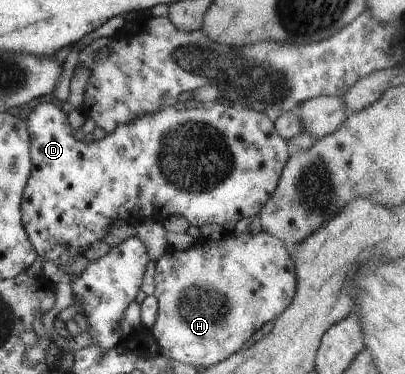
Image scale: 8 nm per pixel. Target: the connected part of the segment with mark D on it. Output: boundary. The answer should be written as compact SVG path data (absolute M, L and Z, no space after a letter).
M218 101L210 108L183 108L175 110L167 107L156 113L145 113L134 118L131 122L126 122L116 126L112 133L106 133L102 140L84 142L76 141L70 136L70 126L67 122L67 109L60 109L54 104L38 104L32 111L28 110L26 119L31 157L31 168L28 174L26 185L24 186L21 202L21 224L28 236L28 241L45 262L52 262L56 266L70 262L72 258L81 254L81 251L92 242L101 240L108 231L108 228L115 221L126 221L131 225L136 225L145 219L163 222L171 215L182 216L189 225L200 227L205 224L217 224L221 227L227 222L238 222L244 217L258 215L260 208L272 197L272 192L276 189L281 171L288 161L290 150L286 142L276 133L273 123L268 120L264 112L244 109L240 106L232 106L228 102Z

